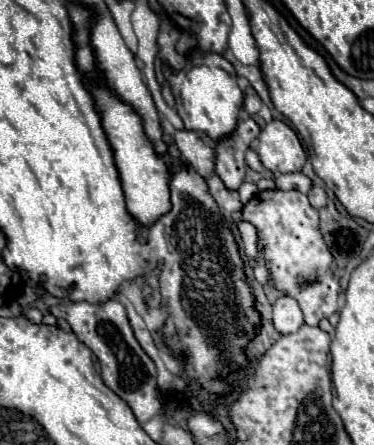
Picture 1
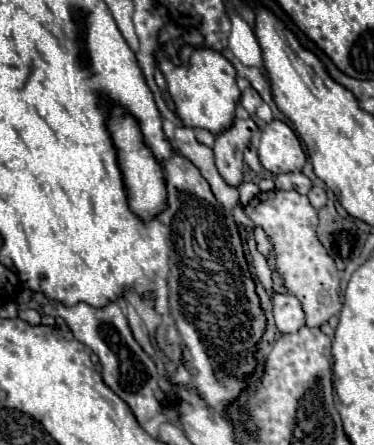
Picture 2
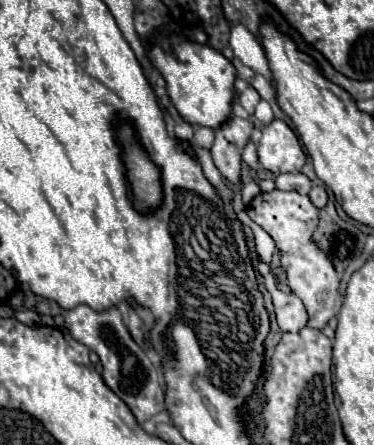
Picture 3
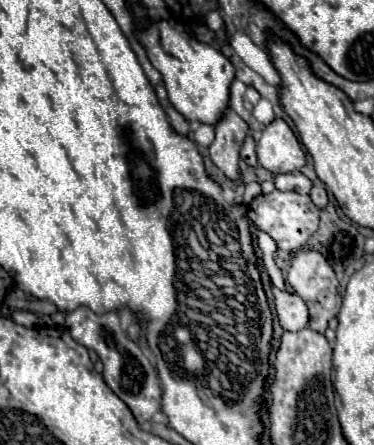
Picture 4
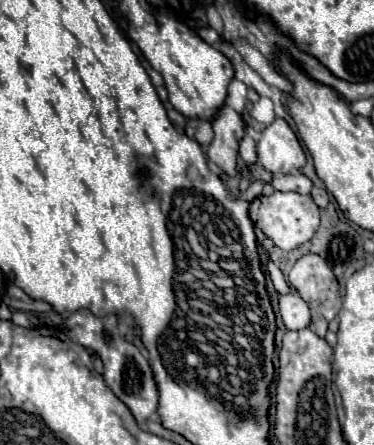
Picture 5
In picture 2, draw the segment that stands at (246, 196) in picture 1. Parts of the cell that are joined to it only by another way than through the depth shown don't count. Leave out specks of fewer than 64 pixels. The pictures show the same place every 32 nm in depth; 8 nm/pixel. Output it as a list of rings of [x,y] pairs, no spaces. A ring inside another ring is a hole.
[[[243,182],[238,187],[239,199],[243,206],[246,206],[254,196],[259,194],[259,188],[253,182]]]

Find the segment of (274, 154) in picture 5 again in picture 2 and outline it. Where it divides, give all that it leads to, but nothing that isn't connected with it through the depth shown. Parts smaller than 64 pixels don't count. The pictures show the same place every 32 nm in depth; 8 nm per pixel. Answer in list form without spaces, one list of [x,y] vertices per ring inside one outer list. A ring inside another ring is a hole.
[[[272,120],[266,124],[260,136],[258,156],[262,166],[272,174],[302,170],[306,162],[306,154],[300,146],[298,136],[282,120]]]

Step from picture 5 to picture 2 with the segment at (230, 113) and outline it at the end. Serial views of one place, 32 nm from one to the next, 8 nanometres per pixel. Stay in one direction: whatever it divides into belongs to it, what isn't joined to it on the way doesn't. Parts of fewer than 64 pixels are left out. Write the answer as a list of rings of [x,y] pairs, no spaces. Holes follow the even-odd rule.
[[[236,118],[230,130],[216,136],[216,144],[214,144],[216,168],[224,178],[224,182],[232,188],[238,188],[242,184],[242,172],[244,172],[242,154],[256,132],[258,126],[254,124],[254,120]]]

